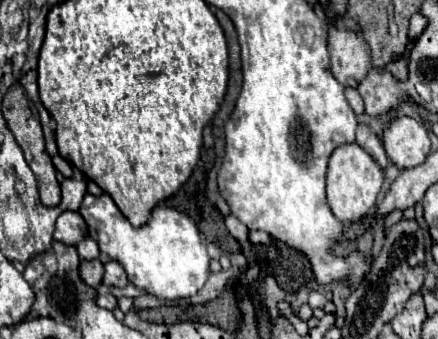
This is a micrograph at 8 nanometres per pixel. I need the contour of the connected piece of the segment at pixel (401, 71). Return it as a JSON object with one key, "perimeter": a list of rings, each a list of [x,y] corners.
{"perimeter":[[[400,58],[398,62],[390,62],[390,64],[386,64],[386,70],[392,72],[396,78],[406,80],[406,76],[408,76],[408,62],[406,62],[406,58]]]}

